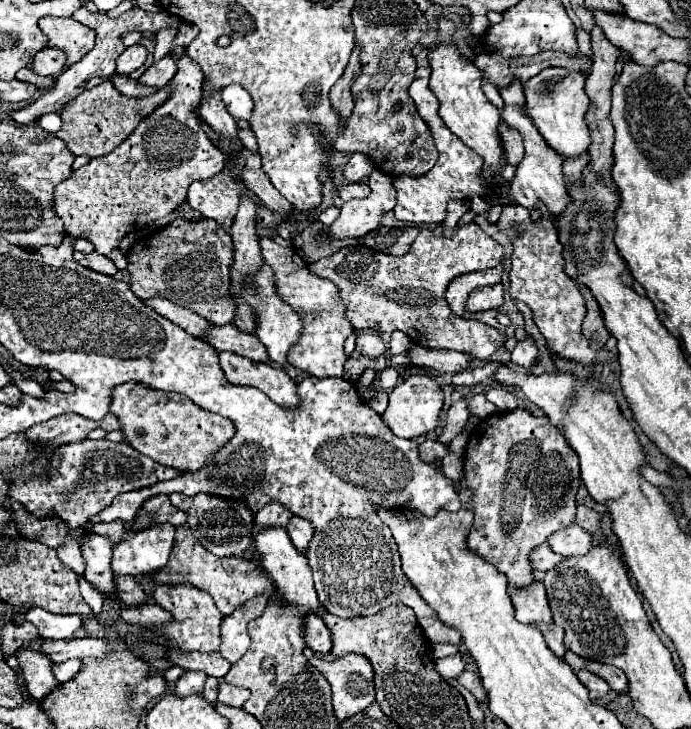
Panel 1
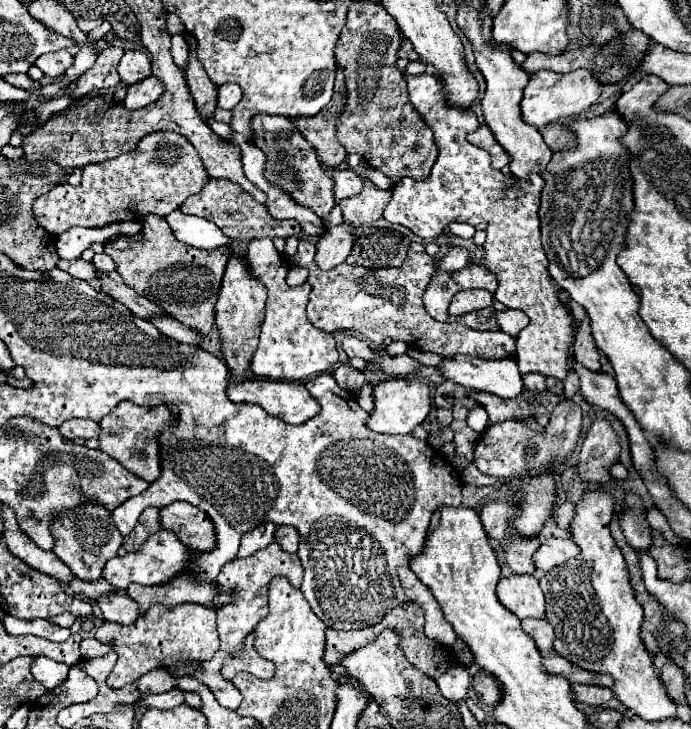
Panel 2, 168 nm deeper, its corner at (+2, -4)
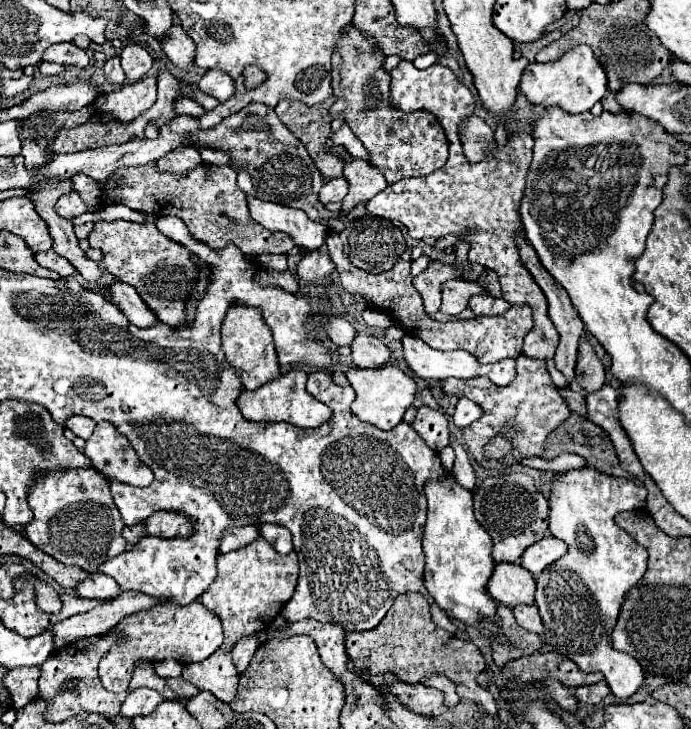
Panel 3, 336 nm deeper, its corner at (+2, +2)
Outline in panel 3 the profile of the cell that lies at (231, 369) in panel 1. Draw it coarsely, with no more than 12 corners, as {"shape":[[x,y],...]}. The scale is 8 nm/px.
{"shape":[[289,370],[237,398],[255,422],[315,428],[331,408],[305,390],[307,372]]}

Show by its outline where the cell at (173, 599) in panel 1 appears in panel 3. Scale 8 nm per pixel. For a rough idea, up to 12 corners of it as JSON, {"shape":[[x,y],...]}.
{"shape":[[199,600],[157,604],[117,624],[99,662],[125,692],[135,662],[201,662],[223,644]]}

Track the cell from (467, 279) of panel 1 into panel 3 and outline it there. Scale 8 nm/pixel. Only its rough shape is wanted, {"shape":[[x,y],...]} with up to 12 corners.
{"shape":[[431,262],[413,284],[431,316],[441,306],[441,284],[463,278],[455,264]]}

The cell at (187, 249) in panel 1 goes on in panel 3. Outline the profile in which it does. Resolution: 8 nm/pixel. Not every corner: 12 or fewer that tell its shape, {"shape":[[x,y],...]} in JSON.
{"shape":[[97,222],[87,240],[163,324],[185,326],[201,268],[187,248],[143,224]]}

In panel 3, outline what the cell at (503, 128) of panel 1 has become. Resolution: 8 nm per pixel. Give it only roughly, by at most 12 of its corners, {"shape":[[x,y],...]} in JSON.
{"shape":[[479,116],[459,128],[469,162],[485,160],[497,146],[493,130]]}

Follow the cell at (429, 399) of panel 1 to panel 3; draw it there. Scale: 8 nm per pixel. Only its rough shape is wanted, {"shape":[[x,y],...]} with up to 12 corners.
{"shape":[[395,366],[347,370],[359,420],[393,430],[415,380]]}

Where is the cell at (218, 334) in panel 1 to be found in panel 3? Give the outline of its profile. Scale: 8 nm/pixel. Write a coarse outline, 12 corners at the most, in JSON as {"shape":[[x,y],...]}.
{"shape":[[125,282],[109,284],[113,302],[139,328],[159,318]]}

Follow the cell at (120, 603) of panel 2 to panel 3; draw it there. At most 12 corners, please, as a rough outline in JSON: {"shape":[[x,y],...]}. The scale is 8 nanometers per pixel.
{"shape":[[91,574],[77,584],[77,594],[113,600],[121,588],[105,574]]}

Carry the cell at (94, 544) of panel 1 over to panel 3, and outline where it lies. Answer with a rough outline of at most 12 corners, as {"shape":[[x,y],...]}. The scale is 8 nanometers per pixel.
{"shape":[[95,468],[53,470],[29,492],[27,538],[97,572],[127,542]]}

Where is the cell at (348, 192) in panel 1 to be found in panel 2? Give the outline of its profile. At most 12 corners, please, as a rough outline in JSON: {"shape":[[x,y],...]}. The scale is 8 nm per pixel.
{"shape":[[363,180],[357,196],[339,202],[343,222],[379,220],[391,190]]}

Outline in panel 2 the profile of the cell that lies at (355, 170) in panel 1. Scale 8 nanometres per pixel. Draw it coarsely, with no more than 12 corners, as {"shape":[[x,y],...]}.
{"shape":[[335,170],[335,202],[359,194],[363,180],[353,170]]}

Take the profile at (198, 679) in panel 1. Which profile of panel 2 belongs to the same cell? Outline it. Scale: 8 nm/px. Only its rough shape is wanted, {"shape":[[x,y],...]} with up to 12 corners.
{"shape":[[173,688],[163,694],[151,694],[137,706],[169,710],[183,702],[183,692]]}

